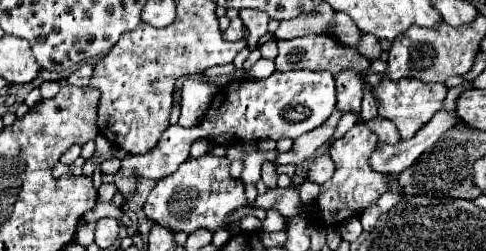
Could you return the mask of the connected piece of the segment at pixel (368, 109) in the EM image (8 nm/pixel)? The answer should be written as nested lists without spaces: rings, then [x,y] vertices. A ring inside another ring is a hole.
[[[365,86],[365,90],[363,90],[363,108],[361,108],[361,118],[367,122],[367,120],[371,120],[373,116],[377,116],[375,98],[373,98],[373,94],[371,94],[371,88]]]

